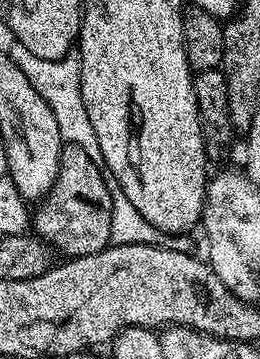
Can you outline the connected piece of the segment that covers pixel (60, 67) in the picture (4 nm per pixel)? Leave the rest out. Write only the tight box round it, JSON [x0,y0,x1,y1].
[21,52,101,161]

